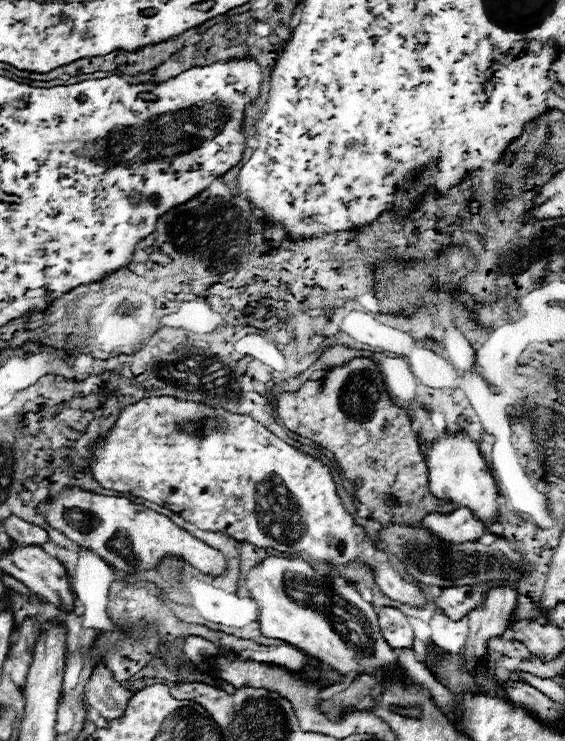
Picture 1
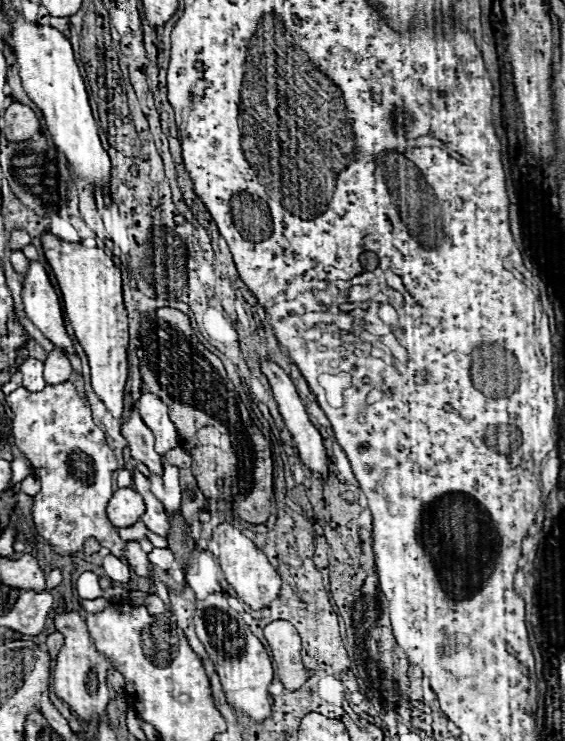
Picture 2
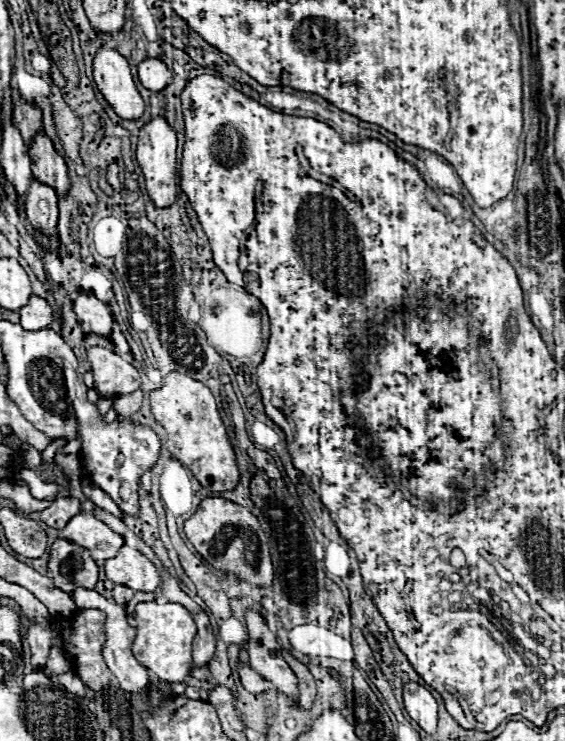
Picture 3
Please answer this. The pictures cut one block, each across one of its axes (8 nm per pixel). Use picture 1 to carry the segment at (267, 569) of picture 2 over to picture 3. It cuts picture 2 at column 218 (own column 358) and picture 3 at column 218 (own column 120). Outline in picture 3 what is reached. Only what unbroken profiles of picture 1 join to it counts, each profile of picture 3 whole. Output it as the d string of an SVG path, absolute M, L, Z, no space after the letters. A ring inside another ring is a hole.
M170 372L164 380L164 386L150 392L152 414L168 432L168 450L180 460L192 474L200 480L200 484L210 492L226 492L234 490L240 482L240 472L236 464L236 454L230 444L228 432L218 414L218 406L214 402L212 392L198 380L182 374Z

